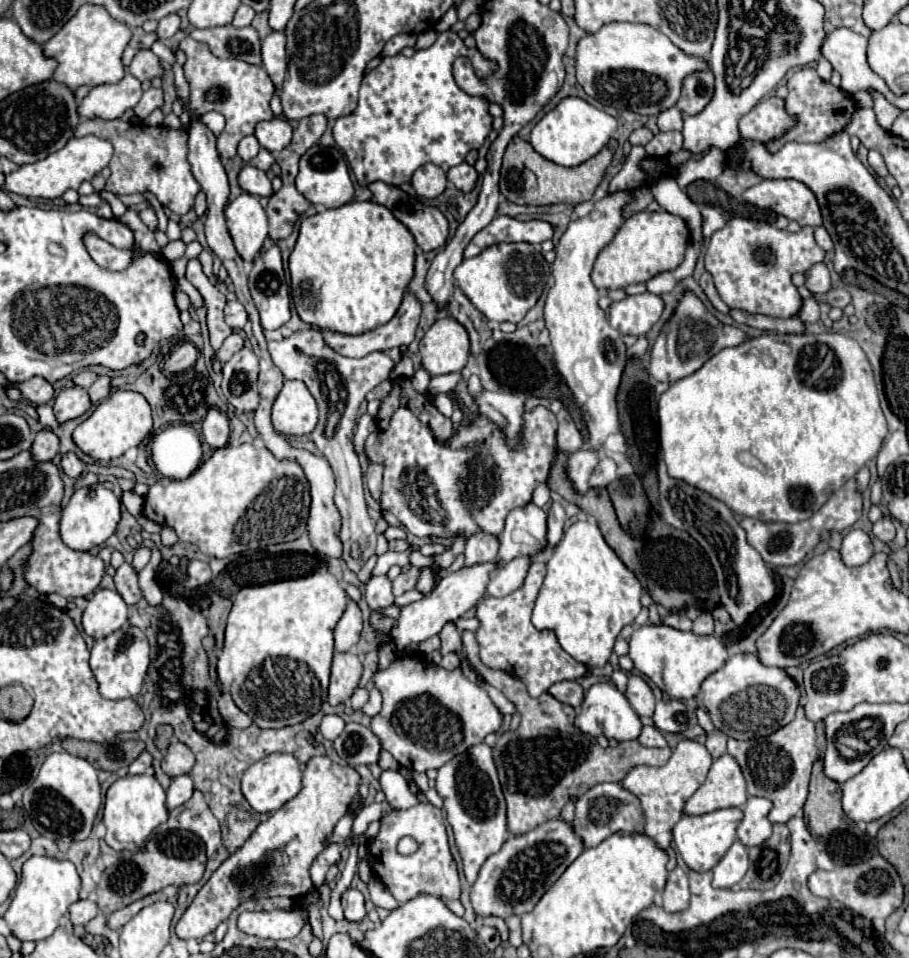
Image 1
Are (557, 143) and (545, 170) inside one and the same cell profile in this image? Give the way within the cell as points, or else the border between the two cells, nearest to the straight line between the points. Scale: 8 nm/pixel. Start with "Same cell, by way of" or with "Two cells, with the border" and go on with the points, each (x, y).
Two cells, with the border (529, 141), (530, 145), (542, 157), (564, 167), (580, 165), (580, 163), (595, 157), (606, 146)

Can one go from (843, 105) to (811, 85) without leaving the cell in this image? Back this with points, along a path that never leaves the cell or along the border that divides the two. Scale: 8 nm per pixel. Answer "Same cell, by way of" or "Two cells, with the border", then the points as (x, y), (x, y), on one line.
Same cell, by way of (826, 97)

